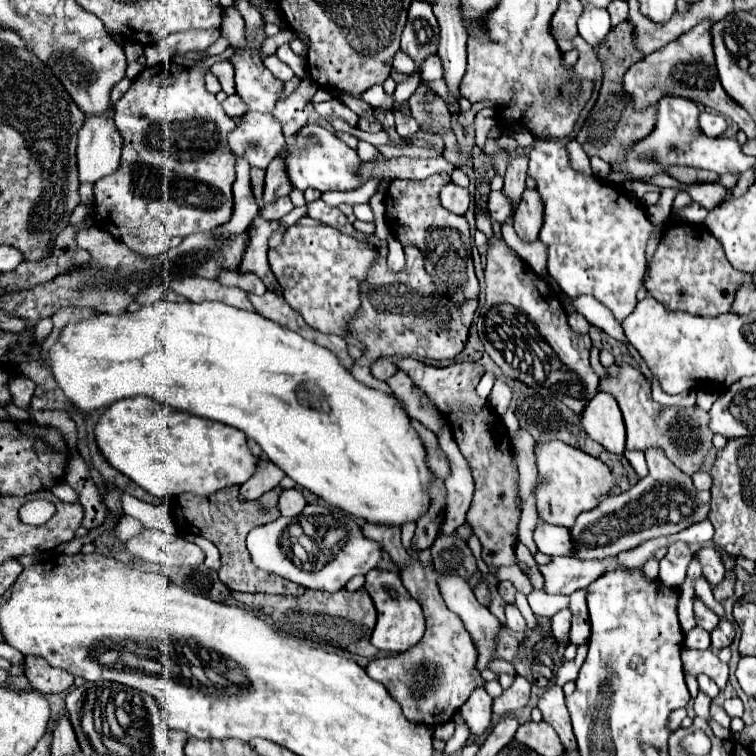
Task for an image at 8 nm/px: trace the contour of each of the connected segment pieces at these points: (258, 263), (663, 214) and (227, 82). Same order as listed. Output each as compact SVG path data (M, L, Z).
M260 214L252 220L250 228L248 228L248 242L242 254L242 262L240 268L242 272L254 272L256 276L260 276L260 280L264 280L268 290L280 292L280 284L274 280L274 274L270 270L268 264L268 238L272 232L278 230L278 222L270 222L264 220Z
M675 188L662 189L659 201L647 208L649 220L655 227L659 227L664 219L671 216L672 204L678 192L680 190L676 190Z
M228 60L214 62L212 68L210 68L210 72L220 80L222 90L226 94L234 94L236 92L236 88L234 88L234 68L232 68L232 64Z

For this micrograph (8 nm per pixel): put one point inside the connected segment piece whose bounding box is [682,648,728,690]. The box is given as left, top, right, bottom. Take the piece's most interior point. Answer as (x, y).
(696, 662)

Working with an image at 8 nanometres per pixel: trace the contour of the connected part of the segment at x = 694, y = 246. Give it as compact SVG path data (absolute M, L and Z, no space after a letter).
M674 222L662 234L662 240L650 262L644 286L650 296L654 296L670 310L682 310L694 316L720 316L730 310L736 290L748 282L752 282L752 278L730 266L722 242L712 236L712 232L704 228L704 224L700 224L698 238L696 224Z

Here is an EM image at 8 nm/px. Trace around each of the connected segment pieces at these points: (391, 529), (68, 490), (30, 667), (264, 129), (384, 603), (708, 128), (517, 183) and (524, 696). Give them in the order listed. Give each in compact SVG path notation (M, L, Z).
M366 522L362 526L362 532L366 538L372 538L376 542L382 544L382 548L392 556L394 564L396 566L402 566L402 564L408 564L408 552L406 548L402 546L402 540L400 540L400 528L398 526L380 526L380 524L370 524Z
M65 481L58 482L50 490L64 502L76 502L78 500L78 494Z
M28 656L26 658L24 674L30 680L32 688L42 692L42 694L64 692L74 682L72 674L68 674L66 670L60 670L60 668L52 668L42 658L36 658L36 656Z
M246 112L238 122L236 128L228 134L228 148L236 158L246 158L250 166L254 168L266 168L282 150L284 134L282 128L278 128L278 120L274 120L272 114L262 112Z
M378 568L370 570L366 574L364 588L370 592L374 606L378 610L378 622L372 632L372 644L378 650L384 650L390 654L400 654L400 652L406 652L408 648L416 646L420 642L420 638L424 636L424 614L422 614L420 604L404 588L400 574L388 572L388 570L378 570Z
M702 112L702 114L700 114L700 128L704 130L704 134L718 138L718 136L722 136L722 134L726 132L728 124L726 124L726 118L722 118L720 114Z
M522 150L510 160L506 176L504 176L504 192L506 192L506 196L510 196L514 200L514 204L520 202L520 196L526 188L524 186L526 170L528 170L528 154L526 154L526 150Z
M518 676L514 678L514 684L510 688L506 688L496 700L494 700L494 706L492 710L496 714L508 714L508 712L516 712L520 708L524 708L528 704L528 698L530 698L530 682L524 678L524 676Z

